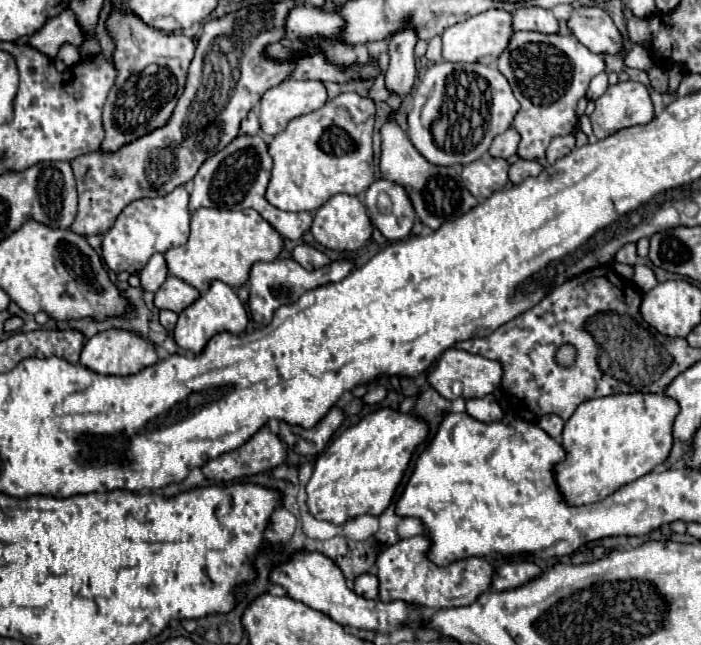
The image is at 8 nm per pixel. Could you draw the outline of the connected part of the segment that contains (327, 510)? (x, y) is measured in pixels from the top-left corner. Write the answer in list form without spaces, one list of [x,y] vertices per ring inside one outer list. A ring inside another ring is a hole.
[[[379,408],[371,414],[367,414],[361,422],[343,430],[329,444],[329,448],[315,460],[313,476],[307,484],[309,512],[317,520],[327,520],[333,524],[343,524],[347,518],[355,518],[355,516],[363,516],[363,514],[379,516],[391,504],[393,494],[409,466],[409,458],[413,456],[415,448],[427,440],[427,434],[429,434],[429,424],[415,414],[403,414],[393,408]]]

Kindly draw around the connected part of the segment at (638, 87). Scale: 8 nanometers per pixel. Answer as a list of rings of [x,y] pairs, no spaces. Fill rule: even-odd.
[[[617,82],[595,100],[595,112],[591,114],[593,134],[601,140],[623,128],[649,124],[653,116],[653,102],[641,82]]]

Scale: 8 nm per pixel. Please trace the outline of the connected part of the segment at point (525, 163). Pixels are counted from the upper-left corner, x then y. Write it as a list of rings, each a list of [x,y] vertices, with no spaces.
[[[517,160],[515,164],[511,164],[509,168],[509,180],[513,184],[521,184],[525,178],[529,176],[537,176],[539,172],[543,170],[543,166],[539,162],[533,162],[533,160]]]

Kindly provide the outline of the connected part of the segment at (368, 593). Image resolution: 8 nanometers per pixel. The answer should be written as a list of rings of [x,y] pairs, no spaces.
[[[373,574],[367,576],[359,576],[359,580],[355,580],[355,594],[363,596],[363,598],[377,598],[379,596],[379,580]]]

